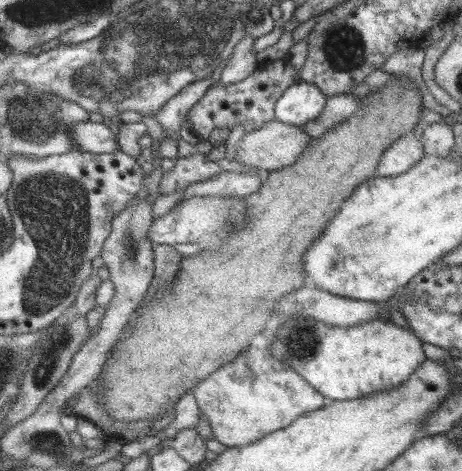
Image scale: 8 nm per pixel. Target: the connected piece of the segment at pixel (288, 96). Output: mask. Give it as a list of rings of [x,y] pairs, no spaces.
[[[297,81],[275,101],[274,119],[301,127],[323,110],[326,100],[327,97],[314,84]]]

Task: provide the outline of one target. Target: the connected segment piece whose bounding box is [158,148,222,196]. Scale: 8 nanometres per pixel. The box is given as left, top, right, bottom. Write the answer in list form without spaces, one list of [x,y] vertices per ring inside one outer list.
[[[205,149],[194,150],[185,158],[175,159],[173,167],[163,172],[158,182],[158,194],[165,196],[179,192],[193,182],[203,182],[220,172],[221,168],[207,159]]]

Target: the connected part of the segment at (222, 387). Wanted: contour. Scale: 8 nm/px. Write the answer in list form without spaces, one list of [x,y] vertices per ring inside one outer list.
[[[248,348],[239,354],[231,363],[221,366],[203,381],[197,383],[191,390],[192,396],[197,402],[200,415],[207,418],[213,431],[215,440],[226,447],[243,446],[255,442],[258,438],[271,434],[275,430],[289,426],[295,418],[303,414],[322,408],[326,401],[311,385],[303,381],[299,374],[289,370],[279,360],[273,360],[264,350]]]

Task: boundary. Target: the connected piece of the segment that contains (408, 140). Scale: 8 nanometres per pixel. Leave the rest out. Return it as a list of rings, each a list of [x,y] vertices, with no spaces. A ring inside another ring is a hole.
[[[412,132],[405,133],[382,152],[376,166],[375,176],[386,177],[401,174],[414,165],[423,154],[421,140]]]

